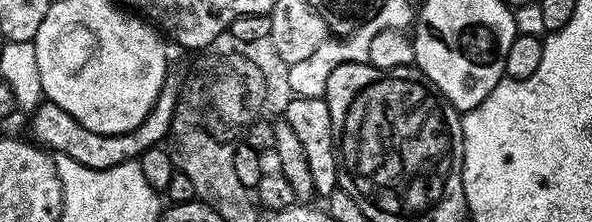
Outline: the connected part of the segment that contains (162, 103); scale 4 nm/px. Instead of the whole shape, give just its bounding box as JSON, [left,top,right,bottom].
[31,76,176,170]

